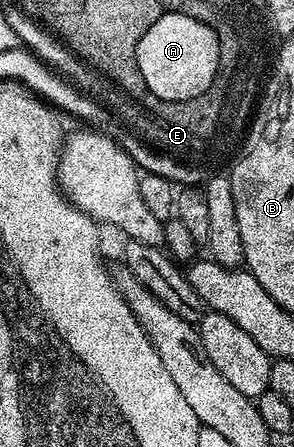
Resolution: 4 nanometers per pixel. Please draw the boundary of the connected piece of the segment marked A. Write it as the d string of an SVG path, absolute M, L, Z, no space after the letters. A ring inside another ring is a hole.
M168 17L156 24L140 46L140 63L136 66L139 78L146 78L149 86L160 96L181 99L196 95L212 80L216 68L217 39L200 24L183 17Z

